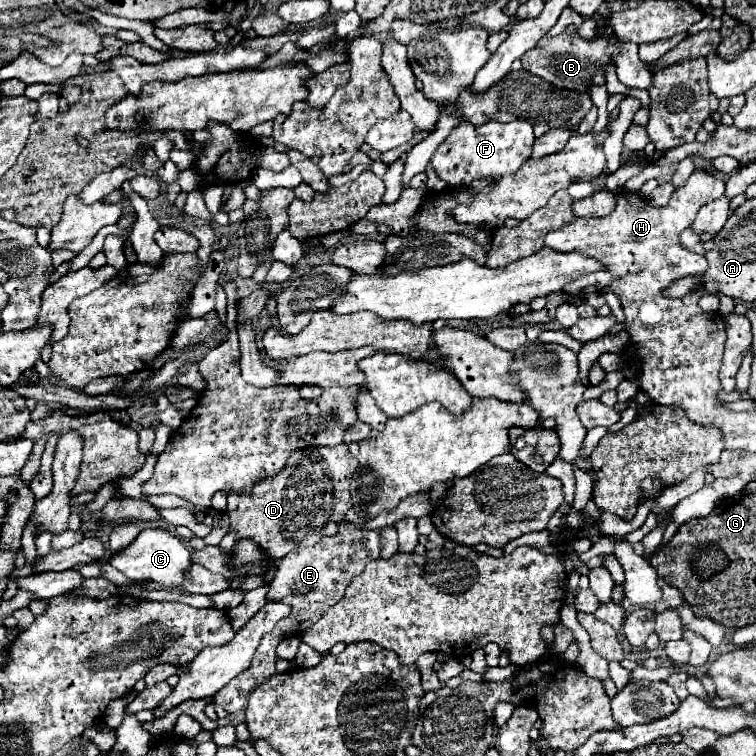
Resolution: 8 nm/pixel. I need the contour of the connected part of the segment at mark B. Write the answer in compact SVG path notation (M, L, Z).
M561 33L559 37L541 39L537 47L533 47L531 51L527 51L523 55L523 67L529 73L547 79L555 87L575 89L575 91L587 91L591 83L601 83L603 75L599 75L599 73L603 73L605 63L609 63L607 39L597 37L595 41L585 41L577 33L573 33L573 35Z

